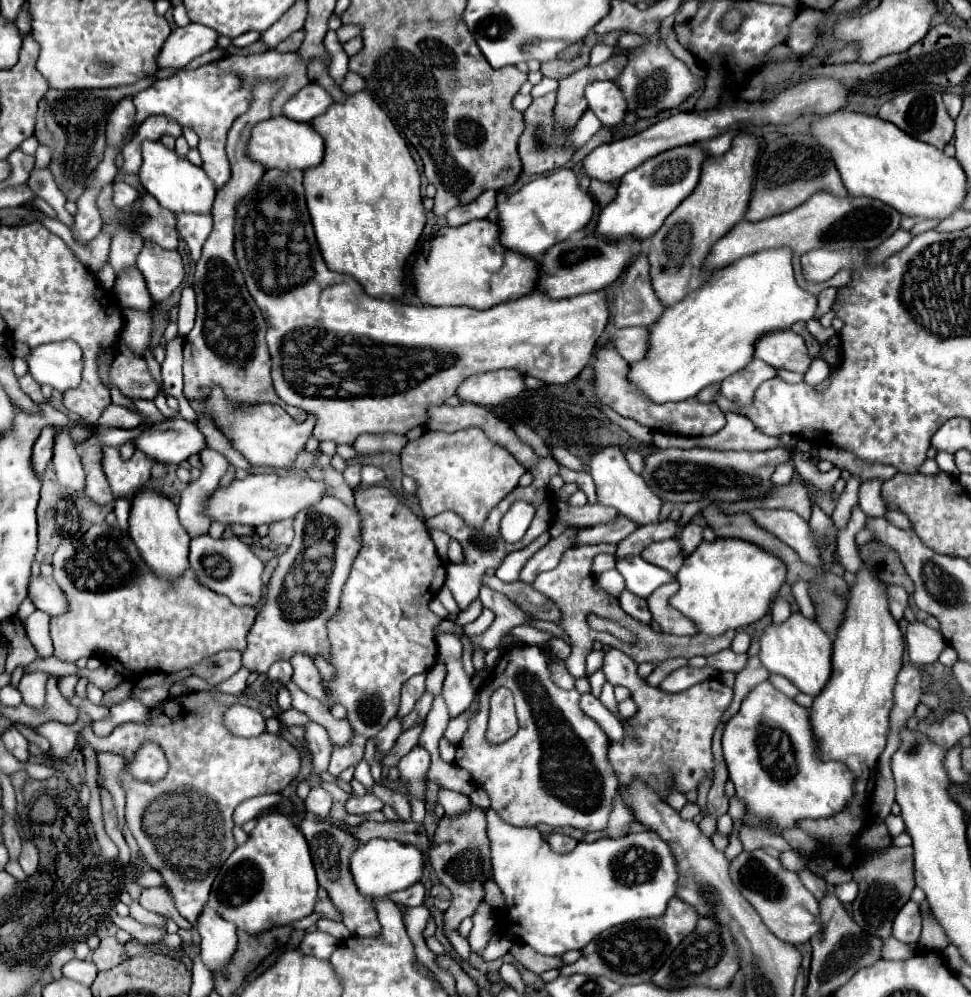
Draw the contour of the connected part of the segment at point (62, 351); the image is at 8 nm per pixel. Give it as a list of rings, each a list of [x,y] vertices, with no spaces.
[[[64,340],[64,342],[52,342],[52,344],[42,344],[36,348],[30,348],[30,354],[24,356],[24,362],[28,364],[30,376],[38,384],[48,384],[56,388],[58,392],[64,392],[68,388],[76,388],[82,378],[82,350],[76,342]]]

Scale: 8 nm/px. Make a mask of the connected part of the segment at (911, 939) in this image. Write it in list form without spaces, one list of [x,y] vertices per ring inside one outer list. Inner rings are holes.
[[[908,902],[904,904],[904,908],[900,908],[896,920],[894,920],[894,928],[892,928],[892,936],[898,938],[900,942],[906,944],[916,944],[918,936],[920,936],[922,924],[920,924],[920,910],[916,902]]]

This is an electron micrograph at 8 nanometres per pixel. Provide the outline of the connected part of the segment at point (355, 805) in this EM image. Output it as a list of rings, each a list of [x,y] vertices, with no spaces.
[[[366,792],[364,796],[352,796],[346,802],[346,812],[350,814],[368,814],[372,810],[382,810],[382,800],[374,792]]]

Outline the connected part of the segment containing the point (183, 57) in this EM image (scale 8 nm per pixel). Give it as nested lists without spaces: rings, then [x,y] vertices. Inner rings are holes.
[[[188,24],[176,28],[164,42],[160,54],[156,56],[158,68],[186,68],[196,56],[212,50],[216,46],[218,34],[202,24]]]

